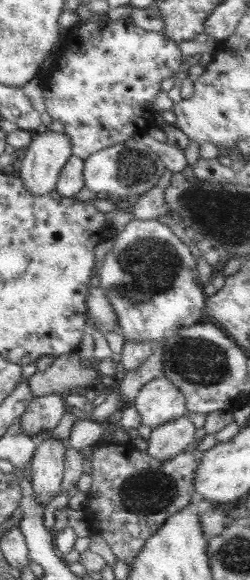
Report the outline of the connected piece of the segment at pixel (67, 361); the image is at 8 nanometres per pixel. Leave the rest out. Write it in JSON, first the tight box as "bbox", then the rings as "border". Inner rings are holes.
{"bbox":[29,352,99,397],"border":[[[76,352],[67,355],[62,355],[54,358],[53,365],[48,370],[38,371],[29,378],[29,385],[31,386],[31,391],[33,391],[33,397],[46,396],[59,394],[62,395],[65,392],[73,393],[76,388],[94,388],[99,386],[99,371],[97,368],[91,368],[91,363],[89,367],[83,366],[79,354]]]}

